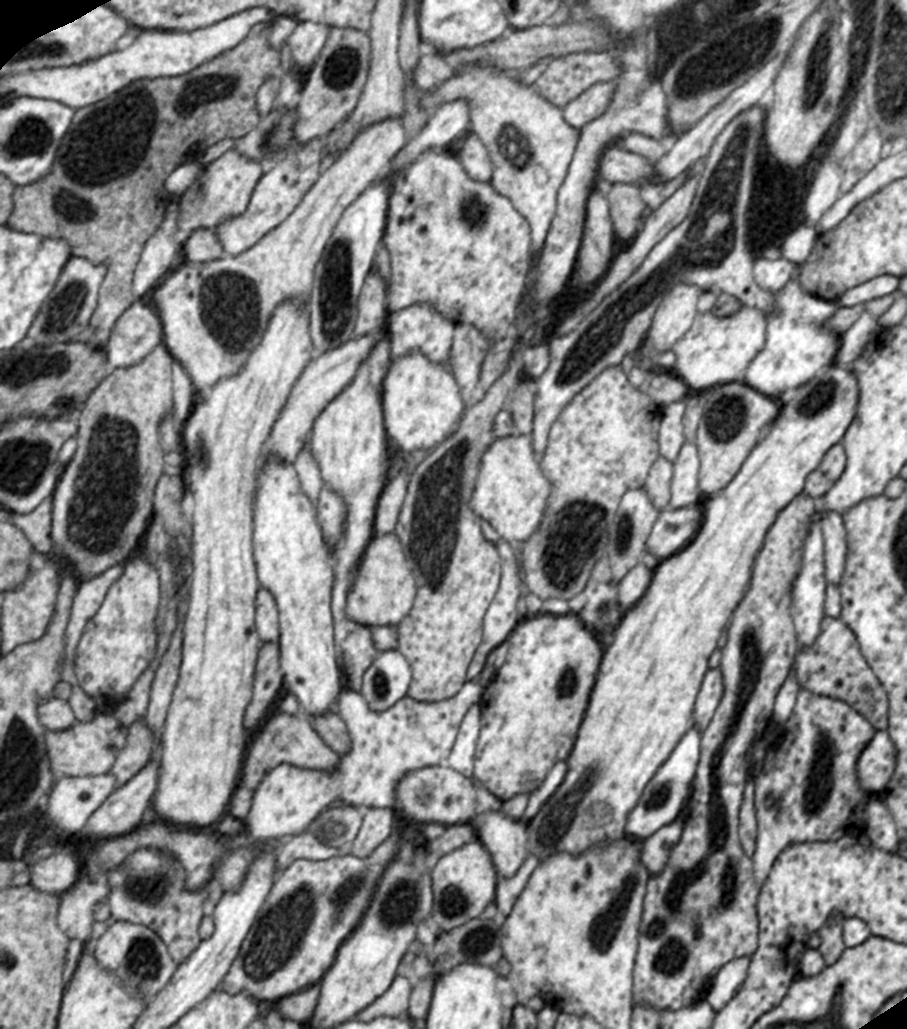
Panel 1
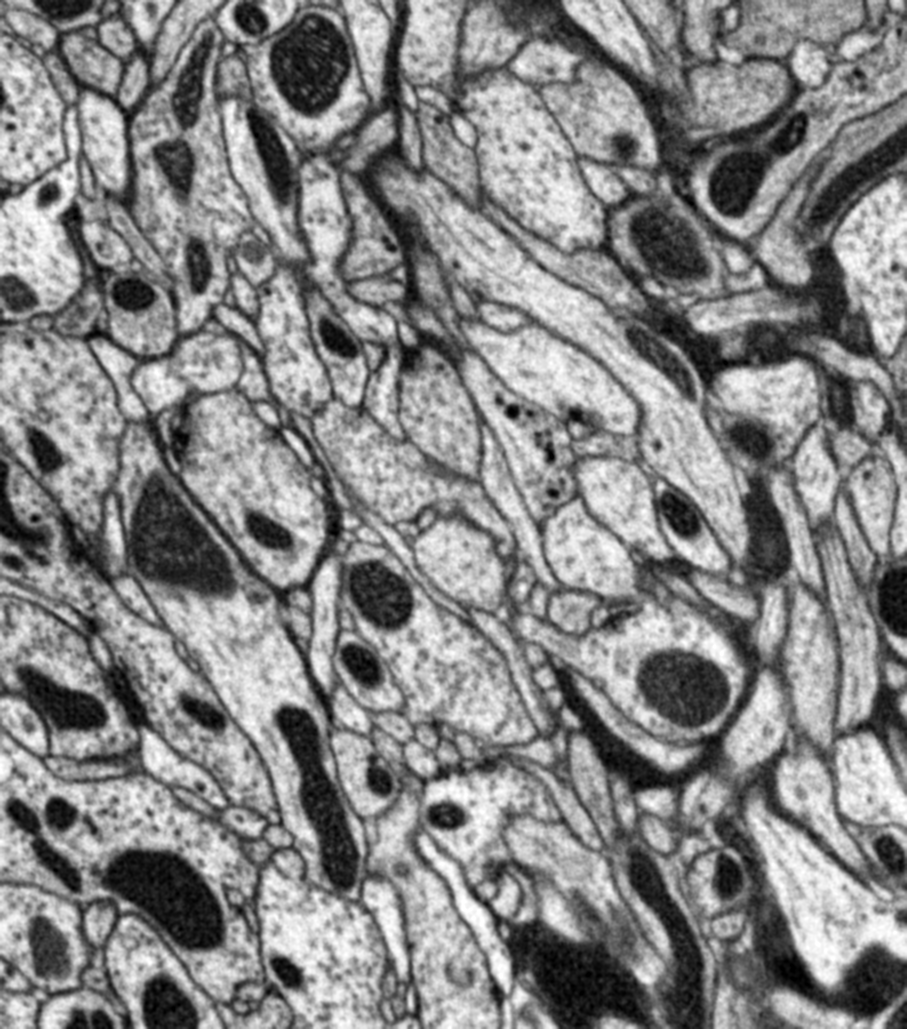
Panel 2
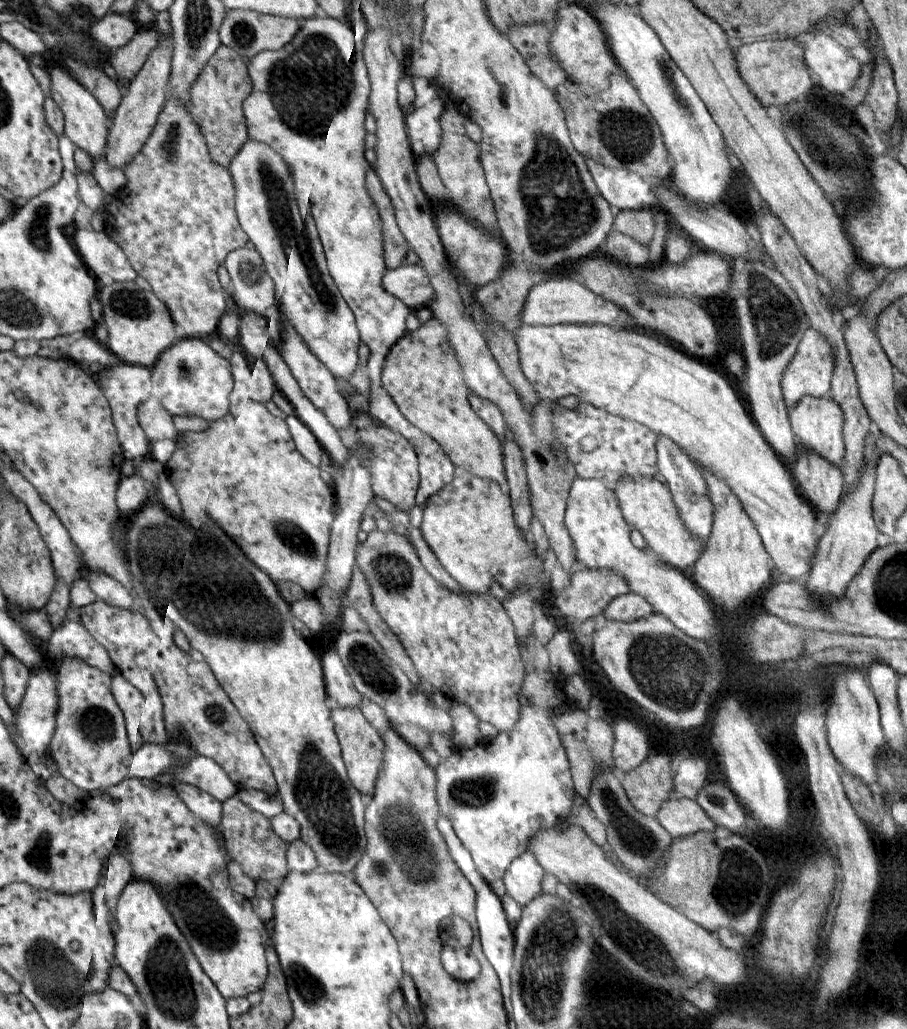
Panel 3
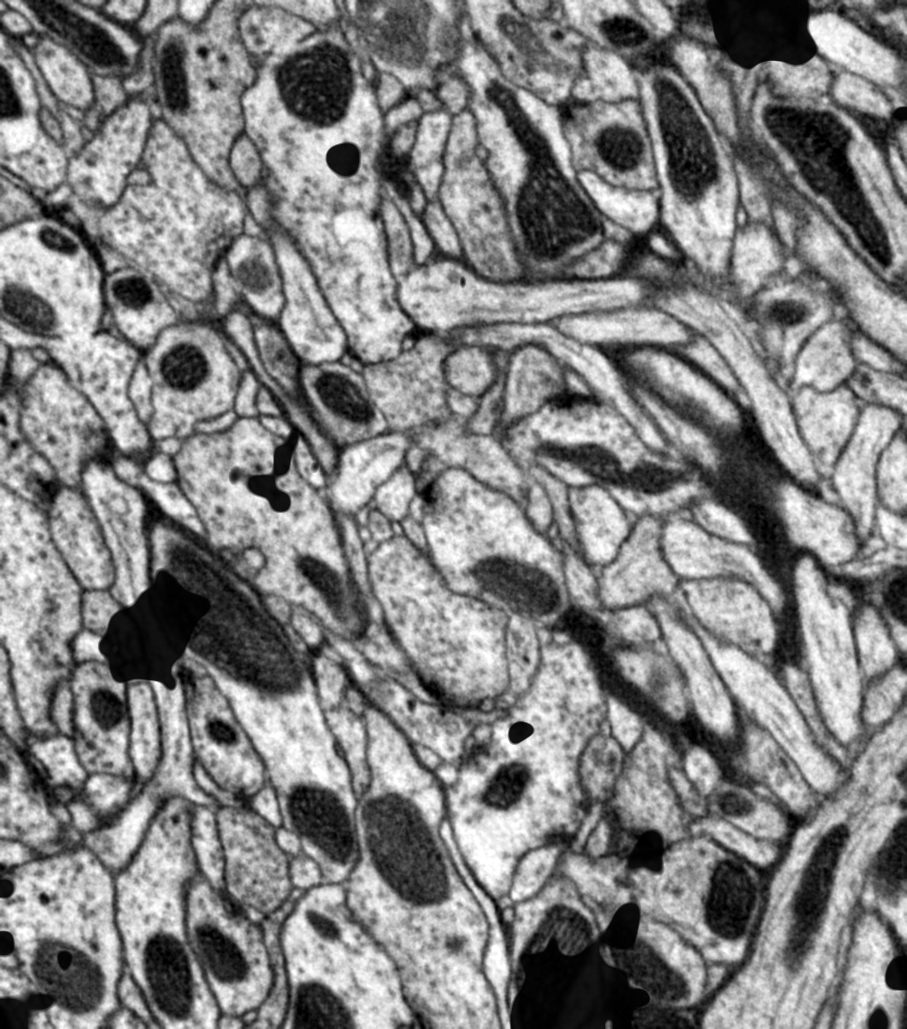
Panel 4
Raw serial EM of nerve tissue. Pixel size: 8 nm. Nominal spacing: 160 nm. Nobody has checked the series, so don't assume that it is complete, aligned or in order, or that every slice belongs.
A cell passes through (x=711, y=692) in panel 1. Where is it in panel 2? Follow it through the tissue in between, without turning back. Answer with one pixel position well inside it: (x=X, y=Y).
(x=128, y=588)

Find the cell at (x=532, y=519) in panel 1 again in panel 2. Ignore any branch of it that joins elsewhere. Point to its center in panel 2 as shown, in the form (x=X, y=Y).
(x=461, y=560)

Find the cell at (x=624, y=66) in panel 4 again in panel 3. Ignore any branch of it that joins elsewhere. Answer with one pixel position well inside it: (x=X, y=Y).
(x=577, y=41)

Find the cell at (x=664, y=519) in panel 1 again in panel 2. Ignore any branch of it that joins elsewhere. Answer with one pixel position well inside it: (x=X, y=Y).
(x=325, y=588)

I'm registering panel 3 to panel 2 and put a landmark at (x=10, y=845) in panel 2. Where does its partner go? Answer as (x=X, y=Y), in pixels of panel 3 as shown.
(x=7, y=856)

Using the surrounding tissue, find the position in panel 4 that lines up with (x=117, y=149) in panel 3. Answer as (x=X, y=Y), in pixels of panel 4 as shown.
(x=120, y=138)

